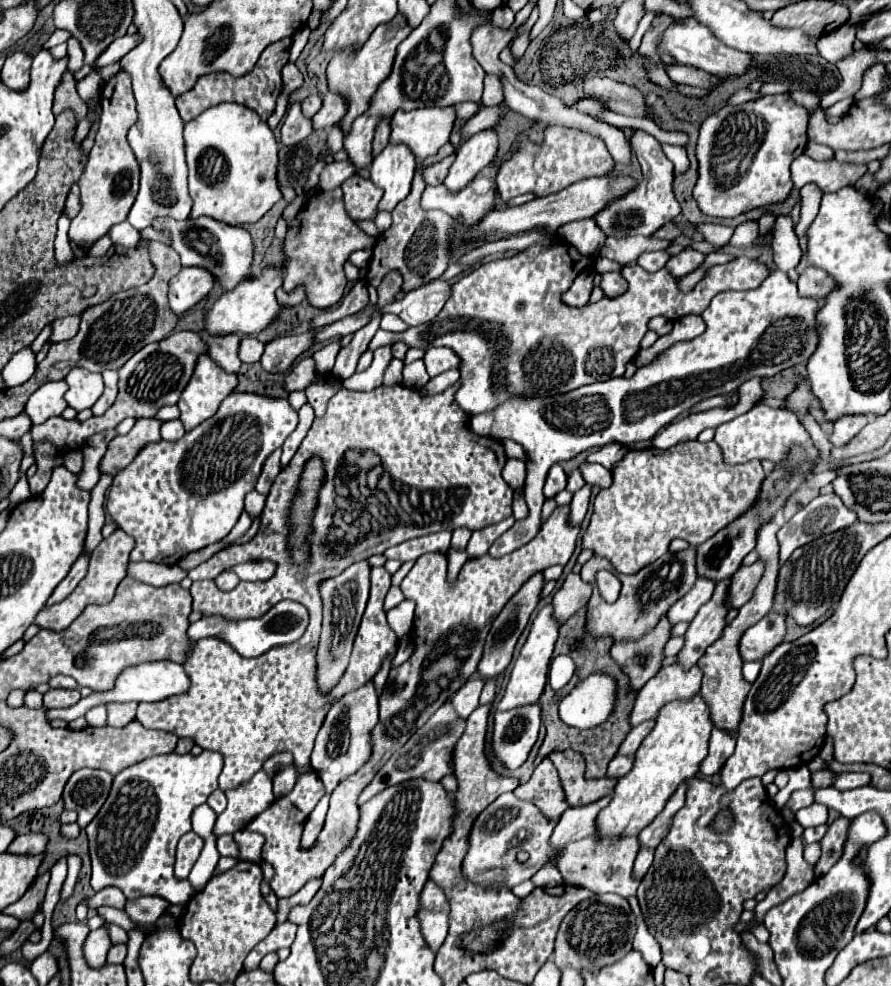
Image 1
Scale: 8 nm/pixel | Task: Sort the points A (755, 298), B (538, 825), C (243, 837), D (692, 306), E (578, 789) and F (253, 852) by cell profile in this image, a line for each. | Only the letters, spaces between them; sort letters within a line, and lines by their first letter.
A
B
C F
D
E

